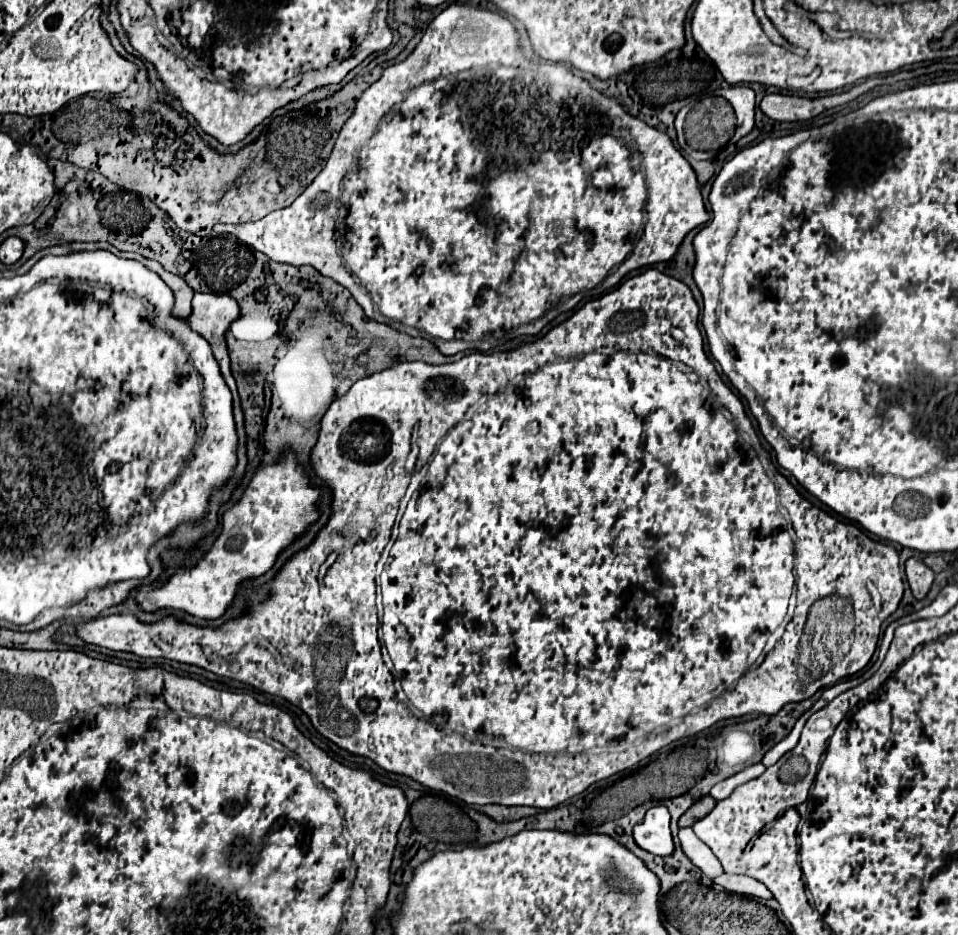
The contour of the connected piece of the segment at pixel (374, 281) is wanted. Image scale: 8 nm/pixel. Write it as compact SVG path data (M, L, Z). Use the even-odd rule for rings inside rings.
M451 3L447 9L443 9L429 23L423 39L419 41L419 45L415 47L415 51L411 55L405 61L387 67L383 71L381 79L375 81L369 89L365 89L365 93L355 103L353 115L343 125L325 167L313 179L313 183L287 209L273 211L267 217L263 217L259 221L253 221L253 223L241 223L241 225L221 225L219 223L219 225L213 227L213 231L217 235L223 235L223 233L235 235L239 241L243 241L243 243L251 245L253 249L265 253L271 261L287 263L287 265L295 265L295 267L301 267L301 265L315 267L321 275L331 277L339 285L347 287L368 318L379 323L387 323L393 329L397 329L397 325L399 325L397 331L401 331L401 333L407 333L411 337L419 336L423 338L429 338L430 335L430 339L443 339L443 341L463 339L468 346L473 346L481 352L486 352L491 347L497 347L497 345L501 345L501 343L505 343L509 339L515 339L519 335L537 335L557 315L561 315L565 311L571 311L577 305L577 303L561 303L557 307L559 301L565 301L565 299L569 299L569 297L573 297L573 295L577 295L581 291L593 289L601 281L603 282L595 289L595 295L604 294L618 285L630 271L645 267L645 265L659 263L659 261L673 259L679 253L679 247L681 247L685 235L691 229L707 223L709 213L705 211L703 197L701 197L699 183L697 183L693 167L675 149L669 135L649 127L647 123L643 123L637 117L627 115L623 111L623 107L617 105L617 101L613 97L607 97L607 95L595 91L585 79L575 77L565 67L568 63L559 61L557 64L563 65L555 65L556 63L553 63L553 61L545 61L539 56L538 59L533 59L535 63L533 61L517 63L519 59L525 59L525 57L523 57L523 51L521 51L519 33L517 33L517 29L513 27L513 23L509 19L505 19L499 13L493 13L489 9L473 7L473 5L467 5L467 3L465 5ZM337 209L339 209L339 219L345 219L343 235L341 235L341 257L335 253Z

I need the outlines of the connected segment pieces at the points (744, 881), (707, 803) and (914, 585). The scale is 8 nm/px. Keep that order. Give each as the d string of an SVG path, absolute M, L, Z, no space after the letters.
M723 873L719 877L713 879L713 883L721 885L723 889L731 891L731 893L741 893L741 895L753 895L753 897L761 897L761 899L771 899L771 891L767 887L763 887L763 883L759 883L757 879L751 879L747 875L729 875Z
M711 795L701 797L697 803L693 803L679 819L679 827L691 827L695 821L703 819L707 813L711 813L711 809L715 807L715 799Z
M919 557L907 559L905 575L907 575L907 583L915 599L923 599L929 593L935 579L935 573L929 571L929 567Z

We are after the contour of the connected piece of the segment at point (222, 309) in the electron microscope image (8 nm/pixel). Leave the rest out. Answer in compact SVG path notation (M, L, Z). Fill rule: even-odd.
M195 293L191 303L191 315L185 321L195 333L205 337L213 349L213 357L219 367L229 367L229 353L225 347L225 331L239 315L239 305L227 295Z

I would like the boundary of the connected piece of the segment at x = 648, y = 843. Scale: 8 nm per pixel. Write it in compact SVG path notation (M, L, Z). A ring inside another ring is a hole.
M665 805L651 807L645 813L643 823L633 827L635 843L653 853L653 855L671 855L673 853L673 839L669 831L669 811Z

